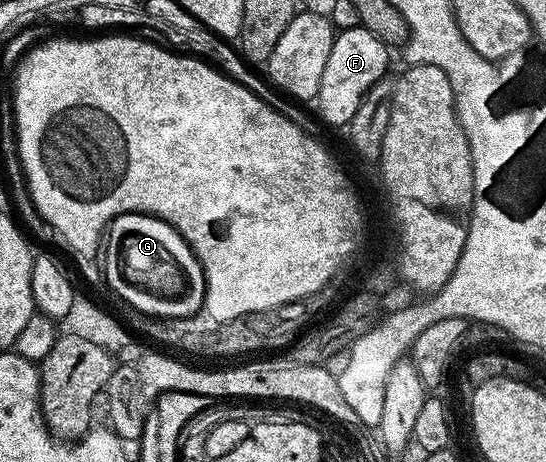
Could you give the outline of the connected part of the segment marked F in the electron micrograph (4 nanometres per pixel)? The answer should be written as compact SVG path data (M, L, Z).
M362 25L353 29L345 29L336 34L333 49L329 53L329 62L325 65L325 73L321 73L321 89L317 96L319 115L331 127L346 128L363 104L363 100L372 94L373 89L383 79L387 71L387 62L391 55L388 44L373 37L369 29Z

